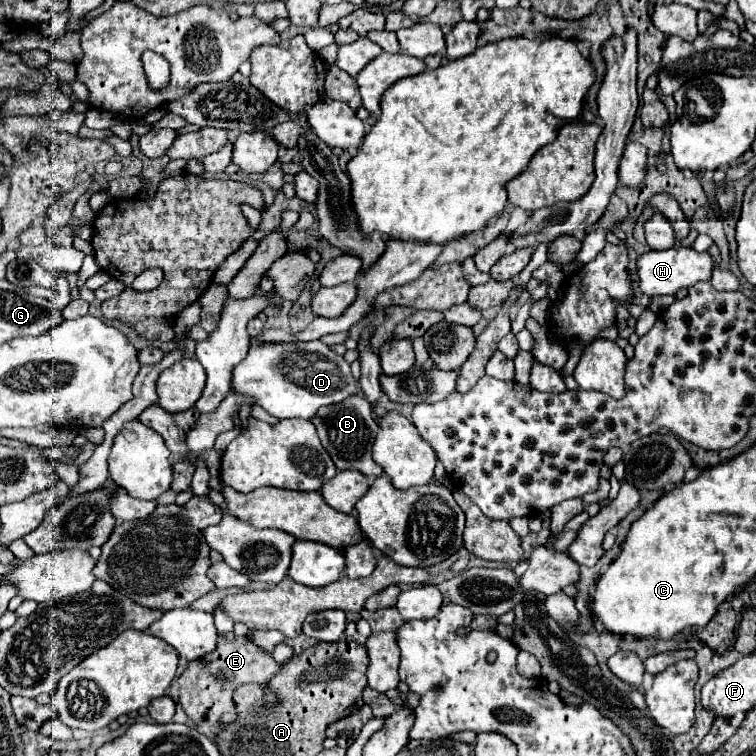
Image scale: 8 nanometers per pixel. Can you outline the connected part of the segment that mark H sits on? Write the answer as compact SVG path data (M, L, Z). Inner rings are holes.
M675 246L669 250L649 250L637 258L637 278L639 278L639 288L647 296L655 294L677 294L681 288L691 288L699 280L709 280L713 262L707 252L697 252L693 248L685 246Z

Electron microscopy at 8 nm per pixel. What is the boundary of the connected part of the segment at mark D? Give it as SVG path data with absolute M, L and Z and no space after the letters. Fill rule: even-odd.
M321 340L249 348L247 358L233 370L233 388L257 398L257 404L275 418L305 420L311 420L319 408L339 404L361 392L359 380L353 378L345 358L329 350Z

